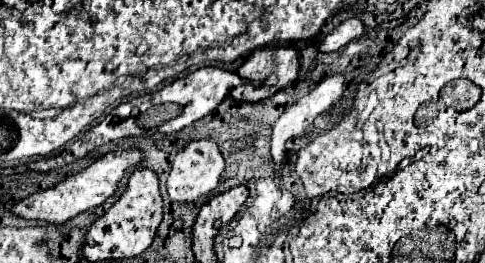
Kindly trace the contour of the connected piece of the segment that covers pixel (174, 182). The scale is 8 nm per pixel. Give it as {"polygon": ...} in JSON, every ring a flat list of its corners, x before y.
{"polygon":[[210,139,192,141,172,161,172,169,170,169,170,175,168,175,168,181,166,181,168,197,172,201,178,201,178,203,196,201,198,197,204,197,218,187,222,171,224,171,224,159,222,159,218,145]]}

